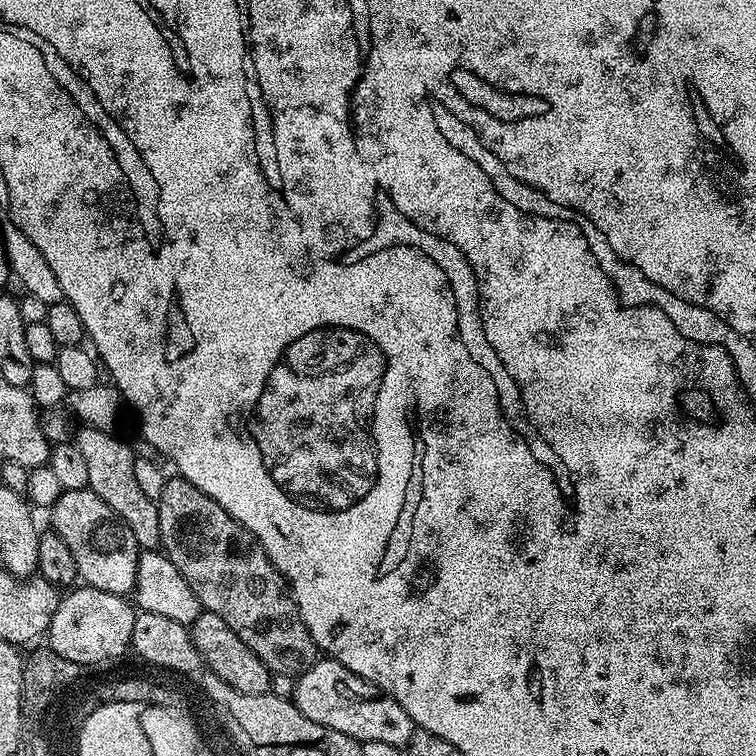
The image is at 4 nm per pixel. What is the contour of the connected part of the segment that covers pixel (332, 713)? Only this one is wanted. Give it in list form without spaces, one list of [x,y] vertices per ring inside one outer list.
[[[327,658],[317,659],[314,666],[310,666],[301,676],[295,677],[296,689],[290,697],[296,709],[310,722],[318,722],[318,726],[326,726],[330,730],[339,730],[341,734],[350,734],[350,738],[361,742],[390,742],[390,746],[404,748],[410,742],[414,725],[410,714],[402,710],[402,706],[392,696],[385,696],[380,689],[374,687],[368,680],[363,680],[358,674],[346,670],[336,660]]]

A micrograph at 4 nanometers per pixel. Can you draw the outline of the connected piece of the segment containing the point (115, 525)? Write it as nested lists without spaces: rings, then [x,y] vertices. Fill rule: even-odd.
[[[89,487],[61,491],[58,502],[51,506],[50,515],[52,515],[51,531],[56,532],[58,538],[66,542],[70,554],[74,554],[76,575],[87,587],[106,590],[106,594],[118,594],[122,597],[127,597],[135,589],[142,551],[140,541],[134,538],[130,526],[126,526],[122,518],[118,518],[118,514],[114,514],[114,510],[110,510],[110,506],[102,502],[102,498],[98,498],[98,494],[94,494]]]

